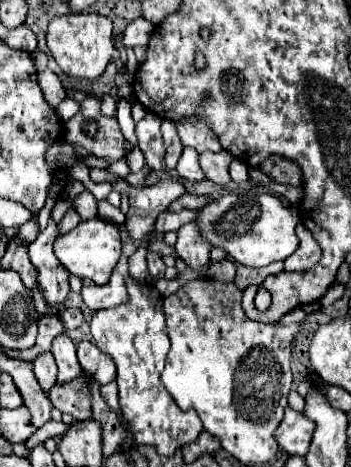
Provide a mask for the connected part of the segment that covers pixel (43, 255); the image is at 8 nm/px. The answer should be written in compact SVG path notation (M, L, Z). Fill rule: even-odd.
M49 219L47 227L27 247L31 263L39 271L37 283L41 287L41 293L51 307L63 305L69 295L69 271L61 267L59 259L53 253L53 241L59 235L57 231L59 231L57 221Z

